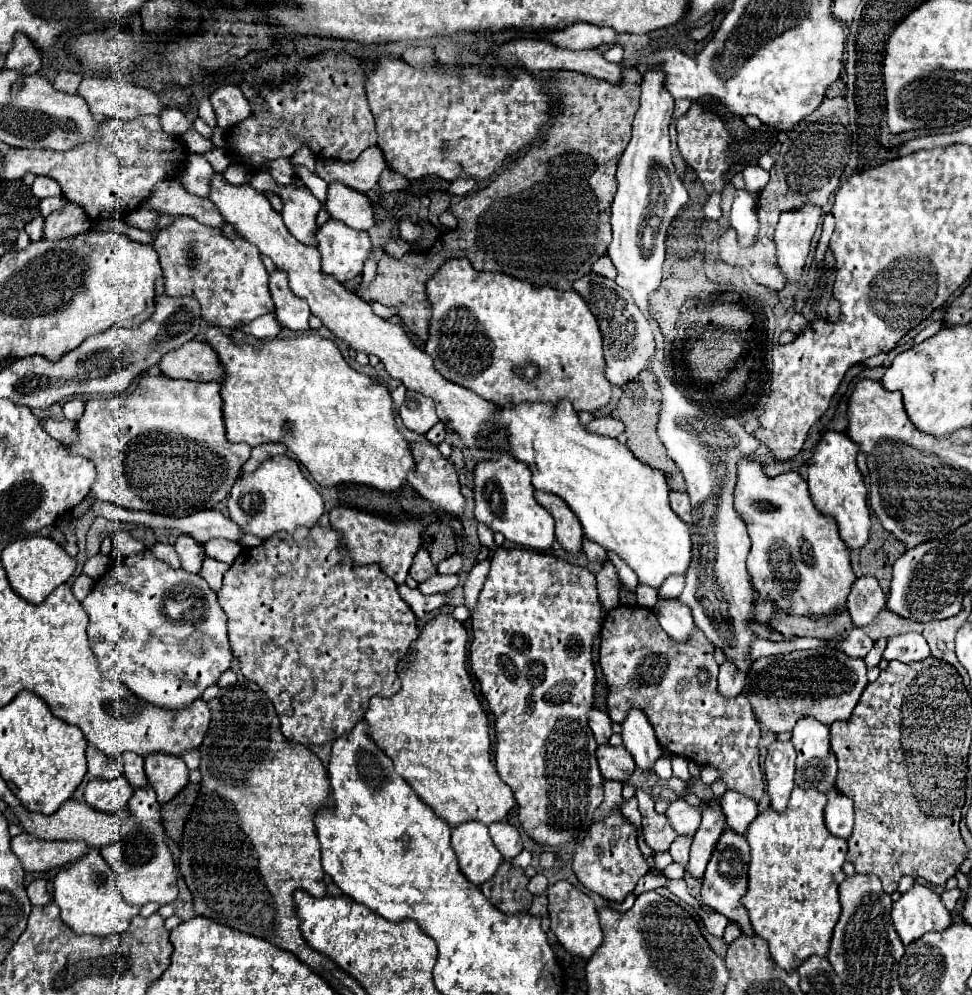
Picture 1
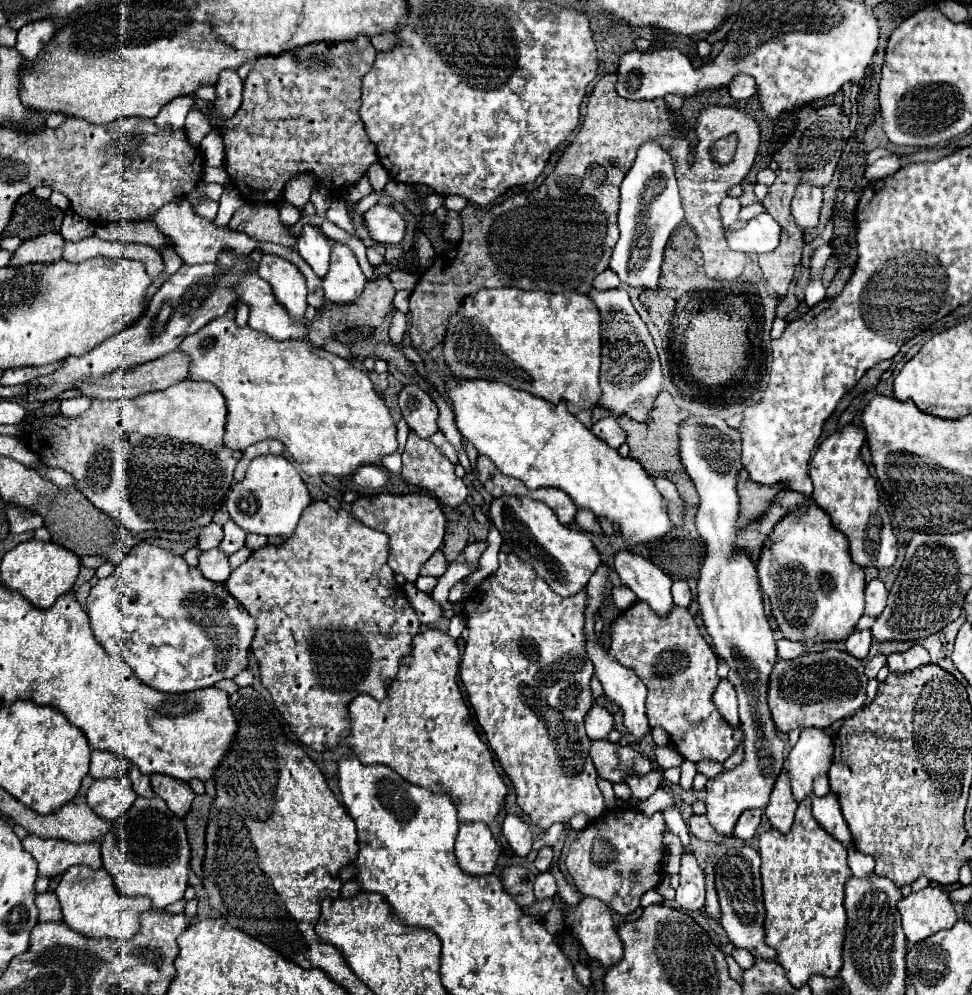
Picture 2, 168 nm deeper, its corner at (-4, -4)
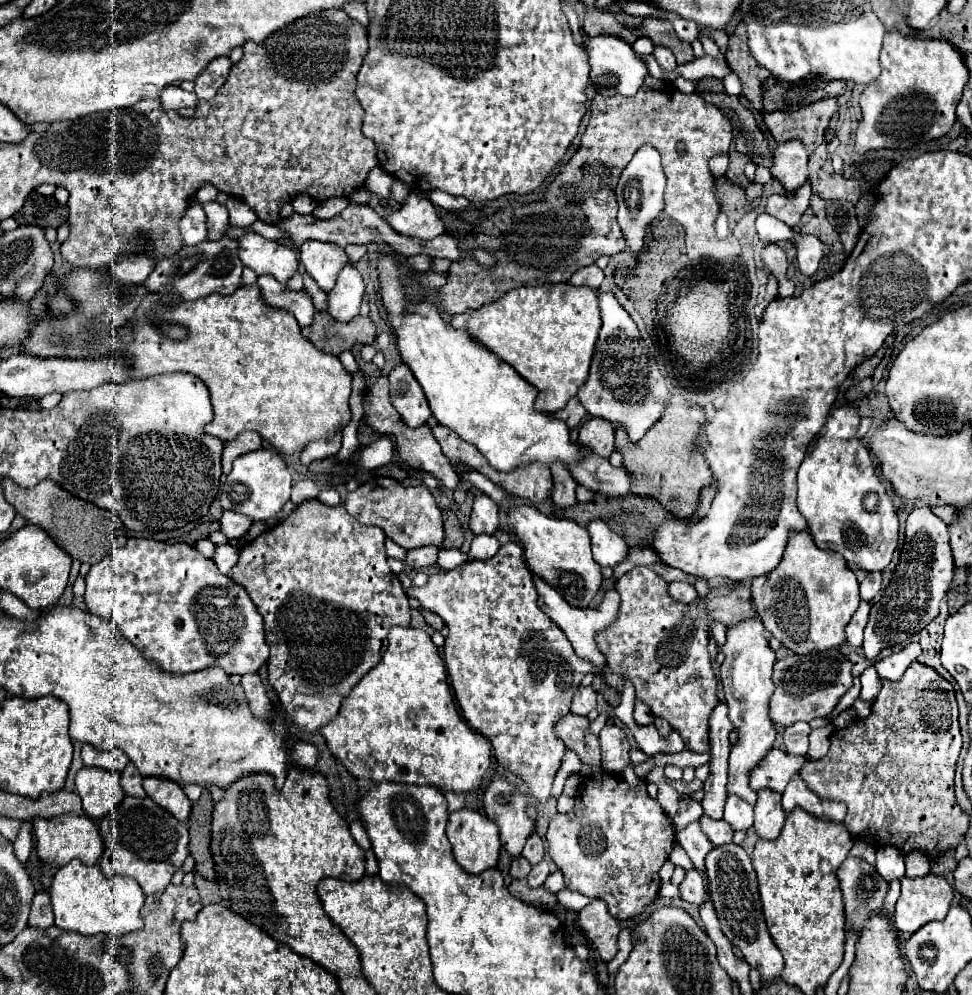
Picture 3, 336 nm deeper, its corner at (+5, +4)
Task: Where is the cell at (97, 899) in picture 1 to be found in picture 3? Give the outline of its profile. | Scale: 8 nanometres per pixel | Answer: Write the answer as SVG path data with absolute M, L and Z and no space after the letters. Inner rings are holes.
M71 860L69 864L61 866L53 876L49 894L55 912L55 926L61 930L77 932L83 936L123 936L143 928L143 918L139 912L143 908L145 894L141 886L127 876L105 876L99 864L85 866L79 860Z

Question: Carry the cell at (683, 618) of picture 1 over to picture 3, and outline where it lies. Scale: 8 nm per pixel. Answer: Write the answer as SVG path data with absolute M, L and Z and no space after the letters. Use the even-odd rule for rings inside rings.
M591 520L587 524L591 536L593 558L599 566L615 566L629 554L629 546L625 544L623 536L613 532L603 520Z

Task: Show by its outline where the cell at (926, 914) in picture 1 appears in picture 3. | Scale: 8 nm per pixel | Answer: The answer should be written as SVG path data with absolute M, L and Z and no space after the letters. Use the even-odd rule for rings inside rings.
M937 874L923 878L901 878L901 896L895 906L895 926L913 934L933 920L945 920L953 900L951 884Z

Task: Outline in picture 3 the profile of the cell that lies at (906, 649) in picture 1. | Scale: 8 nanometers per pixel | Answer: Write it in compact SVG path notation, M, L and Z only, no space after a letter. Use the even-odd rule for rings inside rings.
M911 642L907 648L891 654L891 656L887 656L887 658L883 658L883 660L879 660L879 662L875 664L875 668L877 668L877 672L879 672L881 678L895 682L895 680L899 680L899 678L903 676L903 672L909 668L909 664L911 664L919 654L921 654L921 646L915 644L915 642Z

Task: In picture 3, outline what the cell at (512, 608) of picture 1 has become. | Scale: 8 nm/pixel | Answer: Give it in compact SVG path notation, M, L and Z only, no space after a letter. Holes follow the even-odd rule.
M507 542L493 558L469 560L453 570L431 574L429 582L423 588L413 586L411 594L419 600L423 610L437 614L449 628L443 656L463 718L491 742L497 762L519 776L529 786L535 800L543 802L551 796L553 778L567 750L565 744L553 736L553 724L557 716L569 712L573 692L583 676L591 672L593 664L581 660L563 630L537 608L537 590L533 588L531 572L521 554L523 548L519 544Z

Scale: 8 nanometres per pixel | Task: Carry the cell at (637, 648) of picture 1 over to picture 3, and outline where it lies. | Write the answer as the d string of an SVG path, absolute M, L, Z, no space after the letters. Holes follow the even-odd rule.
M639 566L623 574L615 582L615 590L621 596L621 606L617 612L617 618L597 634L597 648L605 654L607 666L615 674L627 676L635 686L635 696L641 698L653 712L653 716L665 718L675 732L685 742L687 750L693 752L707 752L709 750L709 714L717 706L717 680L711 668L709 652L707 652L707 640L711 636L709 622L721 622L725 628L735 626L741 620L759 618L753 598L751 598L751 586L747 582L739 582L735 586L717 586L711 588L707 596L701 596L699 602L683 604L669 596L667 592L669 584L657 576L651 568Z

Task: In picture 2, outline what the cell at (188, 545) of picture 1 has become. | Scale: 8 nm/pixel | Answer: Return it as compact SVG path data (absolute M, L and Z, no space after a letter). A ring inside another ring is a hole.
M218 550L200 552L198 568L208 580L214 580L214 582L226 582L230 572L232 572L230 564L228 564L228 558L222 556L222 552L218 552Z

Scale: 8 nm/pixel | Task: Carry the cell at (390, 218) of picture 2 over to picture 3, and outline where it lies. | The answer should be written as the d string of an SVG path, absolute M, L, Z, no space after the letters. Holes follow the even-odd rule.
M409 192L401 208L387 216L387 222L395 232L419 240L433 240L445 234L445 224L437 216L435 206L415 192Z

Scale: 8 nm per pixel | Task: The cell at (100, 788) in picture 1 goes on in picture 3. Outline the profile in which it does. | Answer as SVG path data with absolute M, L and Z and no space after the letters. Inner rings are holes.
M83 766L75 776L75 792L81 796L83 810L89 818L105 816L125 798L119 776L105 768Z

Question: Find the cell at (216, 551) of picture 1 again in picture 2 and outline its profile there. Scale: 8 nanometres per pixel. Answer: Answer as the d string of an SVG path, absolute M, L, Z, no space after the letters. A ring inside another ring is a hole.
M228 520L224 524L224 540L220 542L218 550L226 556L238 552L242 546L244 546L244 538L246 538L246 532L242 532L242 528L238 528L232 520Z

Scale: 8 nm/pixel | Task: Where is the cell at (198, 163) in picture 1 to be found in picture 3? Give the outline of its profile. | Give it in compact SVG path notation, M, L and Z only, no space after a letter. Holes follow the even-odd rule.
M217 202L203 204L203 210L207 214L207 240L221 240L229 228L229 214L227 208Z

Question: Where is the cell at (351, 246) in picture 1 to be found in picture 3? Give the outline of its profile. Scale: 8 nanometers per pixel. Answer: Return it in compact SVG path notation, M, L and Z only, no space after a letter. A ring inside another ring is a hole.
M353 266L341 270L335 288L329 292L329 314L339 322L351 322L359 314L363 290L361 274Z

